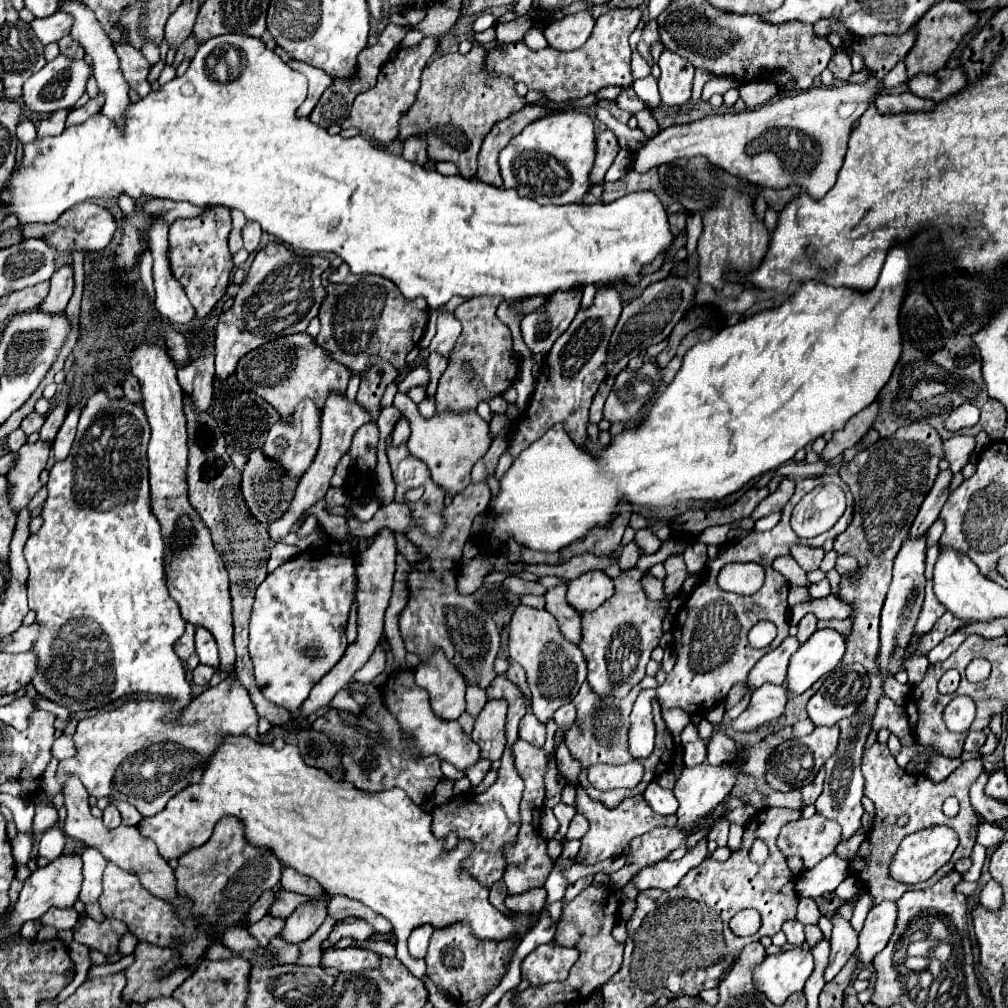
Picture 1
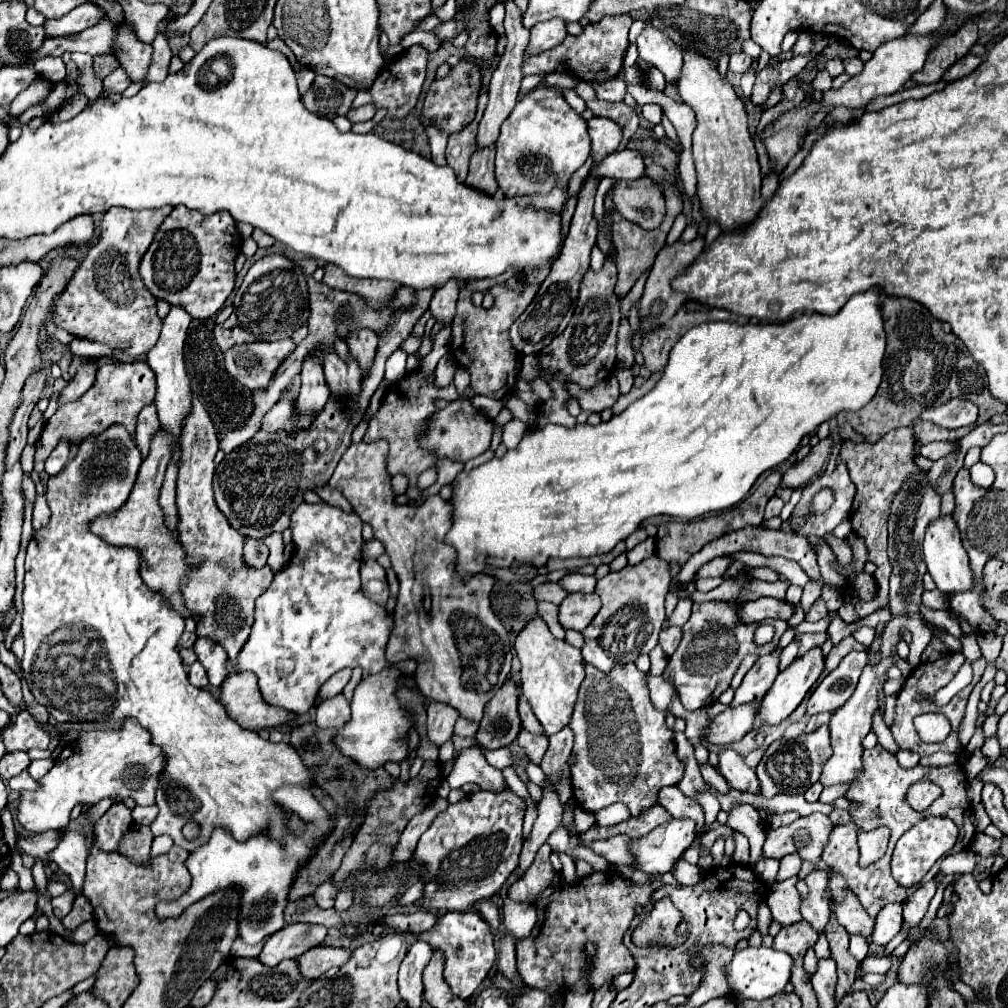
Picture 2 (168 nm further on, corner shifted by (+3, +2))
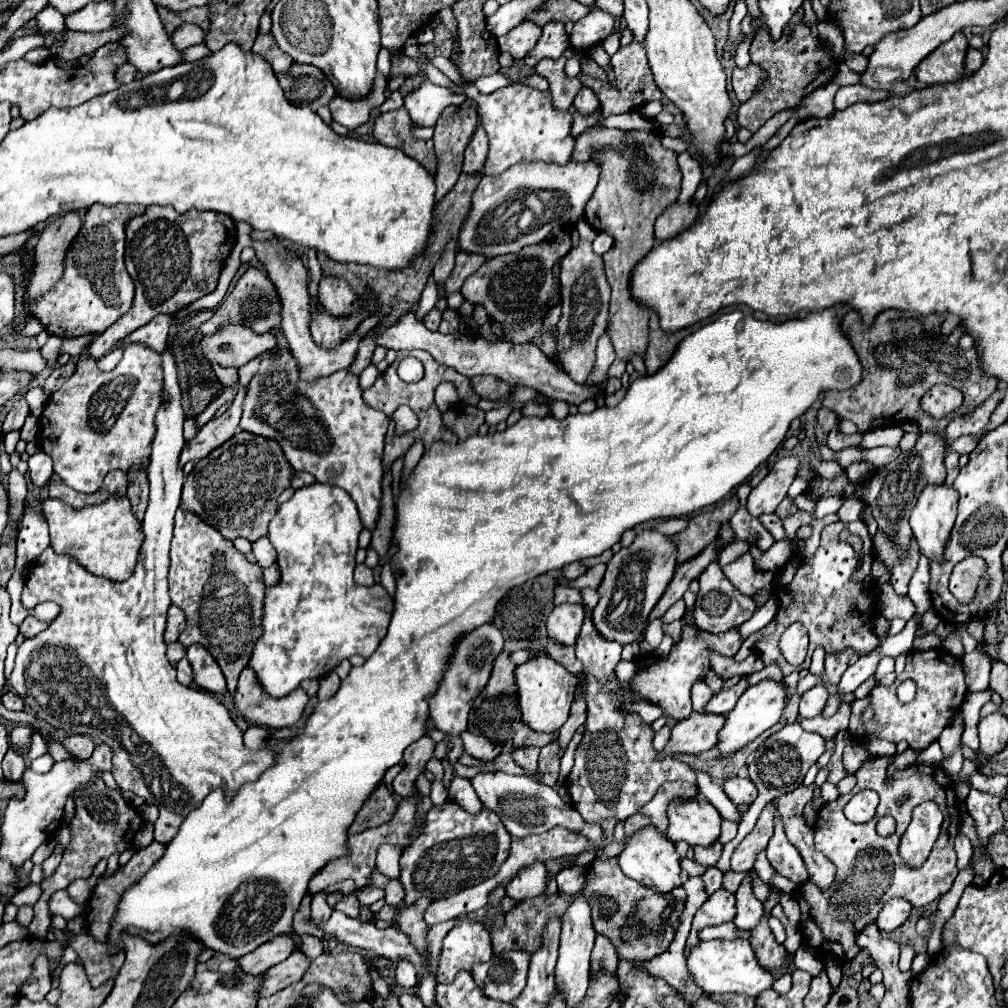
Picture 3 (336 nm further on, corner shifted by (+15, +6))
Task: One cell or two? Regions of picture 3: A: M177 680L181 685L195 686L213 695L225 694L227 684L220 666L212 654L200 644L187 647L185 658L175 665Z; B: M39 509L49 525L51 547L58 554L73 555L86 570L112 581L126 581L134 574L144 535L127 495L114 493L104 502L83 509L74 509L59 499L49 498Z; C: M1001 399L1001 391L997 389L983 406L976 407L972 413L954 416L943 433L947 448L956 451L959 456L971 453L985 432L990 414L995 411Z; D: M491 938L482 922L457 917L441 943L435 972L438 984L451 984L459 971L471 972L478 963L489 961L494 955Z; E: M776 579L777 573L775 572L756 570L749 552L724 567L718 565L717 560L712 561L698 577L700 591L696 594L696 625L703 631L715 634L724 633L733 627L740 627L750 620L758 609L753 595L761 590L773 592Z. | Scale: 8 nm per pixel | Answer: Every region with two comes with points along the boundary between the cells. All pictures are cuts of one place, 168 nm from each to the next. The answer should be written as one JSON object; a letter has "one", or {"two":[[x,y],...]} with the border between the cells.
{"A":{"two":[[185,658],[191,667],[194,684]]},"B":"one","C":{"two":[[979,436],[965,434],[960,436],[949,448]]},"D":"one","E":{"two":[[721,567],[723,574],[742,593],[752,596]]}}

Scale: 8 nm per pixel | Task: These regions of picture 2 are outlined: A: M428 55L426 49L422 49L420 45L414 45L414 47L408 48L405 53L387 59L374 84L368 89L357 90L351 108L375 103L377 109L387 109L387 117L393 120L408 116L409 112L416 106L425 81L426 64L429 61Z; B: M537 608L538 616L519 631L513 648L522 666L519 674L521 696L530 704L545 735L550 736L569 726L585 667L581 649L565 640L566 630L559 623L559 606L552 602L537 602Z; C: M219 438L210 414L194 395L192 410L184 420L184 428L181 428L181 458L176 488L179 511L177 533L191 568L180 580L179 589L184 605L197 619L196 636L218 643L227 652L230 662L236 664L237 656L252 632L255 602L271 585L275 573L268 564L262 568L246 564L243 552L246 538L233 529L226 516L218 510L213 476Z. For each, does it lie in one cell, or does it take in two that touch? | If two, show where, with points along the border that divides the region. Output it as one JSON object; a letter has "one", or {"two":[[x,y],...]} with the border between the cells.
{"A":"one","B":{"two":[[538,616],[557,638],[564,640]]},"C":"one"}

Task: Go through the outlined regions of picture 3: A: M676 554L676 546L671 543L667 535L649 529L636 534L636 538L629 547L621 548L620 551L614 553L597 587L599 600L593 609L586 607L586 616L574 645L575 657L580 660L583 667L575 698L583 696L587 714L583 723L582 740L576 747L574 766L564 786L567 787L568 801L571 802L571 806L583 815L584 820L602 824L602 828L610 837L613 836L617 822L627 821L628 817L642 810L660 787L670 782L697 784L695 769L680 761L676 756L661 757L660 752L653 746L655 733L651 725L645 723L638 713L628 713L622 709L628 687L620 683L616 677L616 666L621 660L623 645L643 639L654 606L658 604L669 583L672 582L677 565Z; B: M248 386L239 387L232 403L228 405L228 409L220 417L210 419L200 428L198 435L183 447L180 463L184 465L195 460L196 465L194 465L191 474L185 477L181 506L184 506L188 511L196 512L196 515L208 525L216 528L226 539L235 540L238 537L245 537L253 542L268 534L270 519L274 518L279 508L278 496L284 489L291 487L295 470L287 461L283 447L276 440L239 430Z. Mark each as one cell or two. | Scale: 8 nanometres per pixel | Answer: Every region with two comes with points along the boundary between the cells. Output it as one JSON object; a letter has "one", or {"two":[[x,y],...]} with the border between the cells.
{"A":{"two":[[591,610],[592,627],[605,640],[615,641],[622,645]]},"B":{"two":[[238,429],[230,438],[196,461]]}}

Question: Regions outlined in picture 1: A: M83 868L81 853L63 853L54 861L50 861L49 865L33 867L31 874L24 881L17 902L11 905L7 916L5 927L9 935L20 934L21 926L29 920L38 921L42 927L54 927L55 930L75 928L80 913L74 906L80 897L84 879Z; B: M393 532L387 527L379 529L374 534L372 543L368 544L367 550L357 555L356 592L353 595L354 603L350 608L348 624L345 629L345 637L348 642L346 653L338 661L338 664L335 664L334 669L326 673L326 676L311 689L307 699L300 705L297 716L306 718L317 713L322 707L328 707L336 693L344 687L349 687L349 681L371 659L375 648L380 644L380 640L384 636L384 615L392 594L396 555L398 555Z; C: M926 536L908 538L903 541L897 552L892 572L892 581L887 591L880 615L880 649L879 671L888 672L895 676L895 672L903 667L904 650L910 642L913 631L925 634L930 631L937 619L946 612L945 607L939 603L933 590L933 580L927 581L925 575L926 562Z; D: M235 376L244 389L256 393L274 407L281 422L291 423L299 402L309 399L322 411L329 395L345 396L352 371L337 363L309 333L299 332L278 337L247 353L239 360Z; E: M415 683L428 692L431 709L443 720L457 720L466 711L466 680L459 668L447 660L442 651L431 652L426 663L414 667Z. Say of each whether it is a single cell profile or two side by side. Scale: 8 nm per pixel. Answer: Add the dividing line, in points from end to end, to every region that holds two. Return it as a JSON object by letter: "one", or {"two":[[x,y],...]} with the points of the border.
{"A":{"two":[[73,908],[51,906],[38,920]]},"B":{"two":[[356,592],[356,637],[348,644]]},"C":{"two":[[926,580],[923,600],[913,627],[914,630]]},"D":"one","E":"one"}

